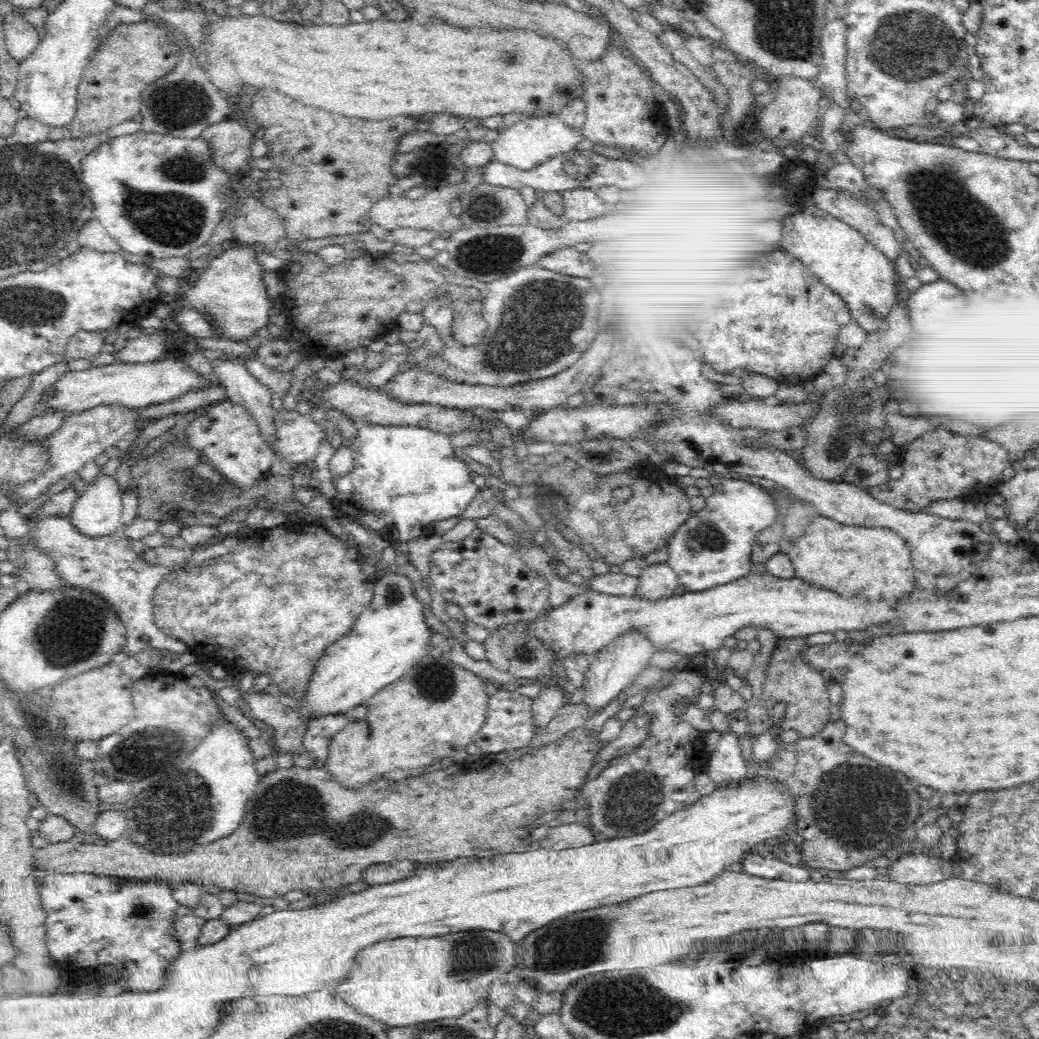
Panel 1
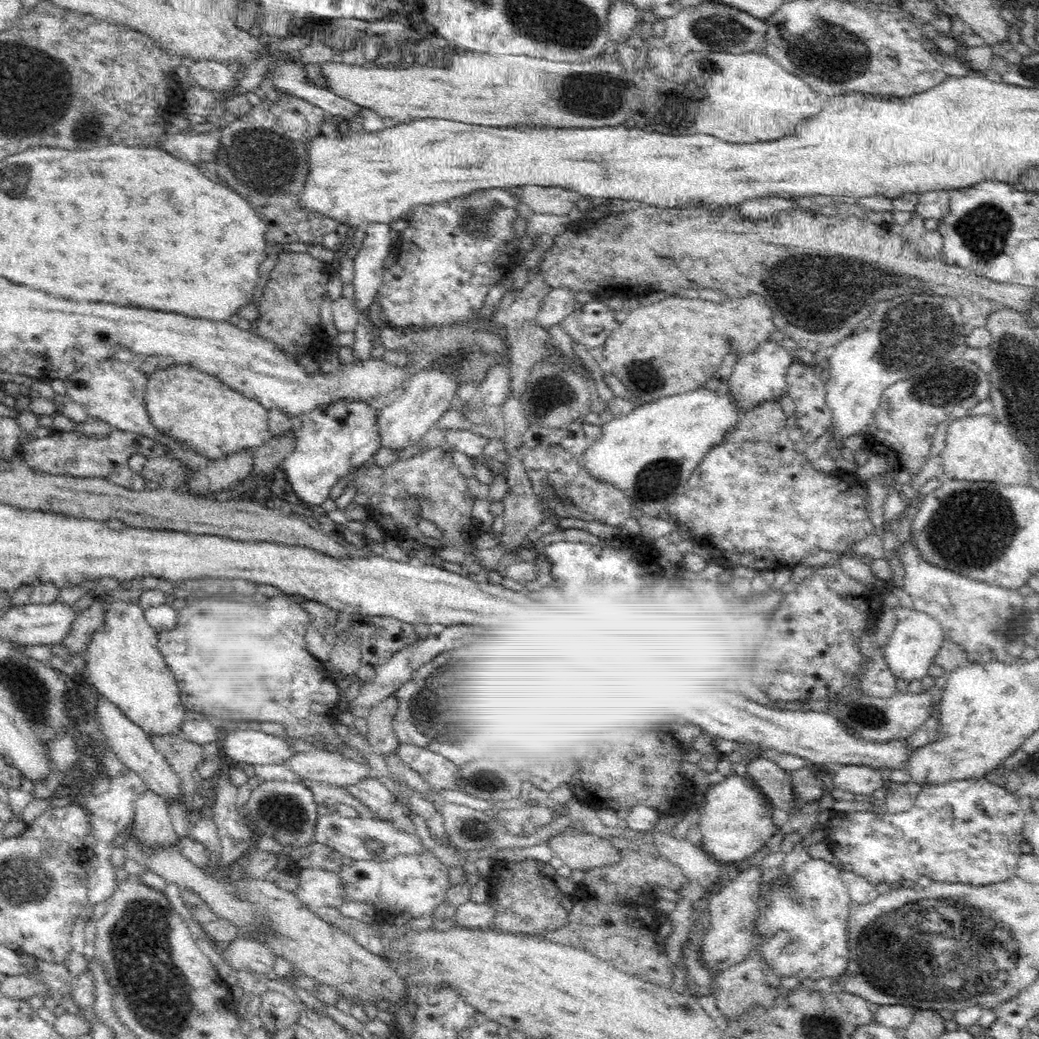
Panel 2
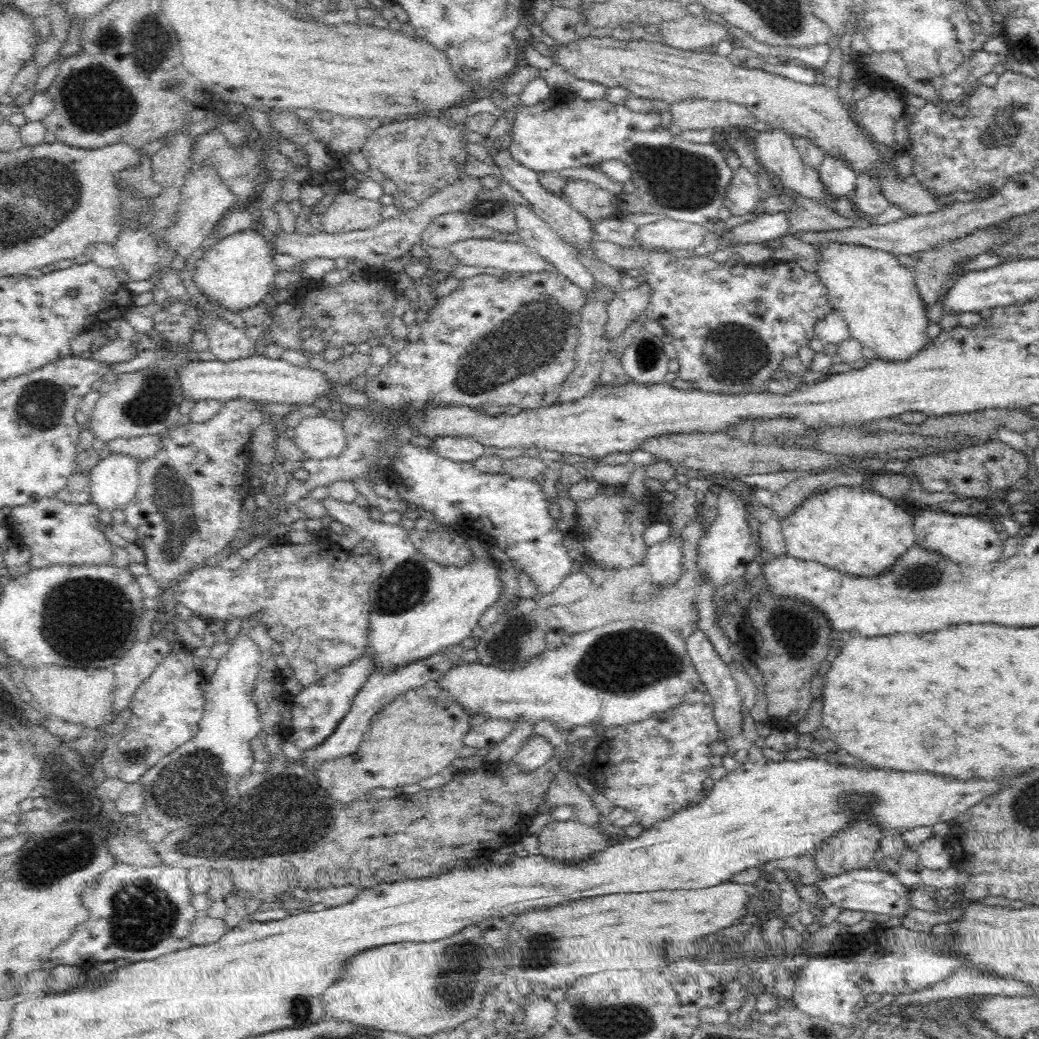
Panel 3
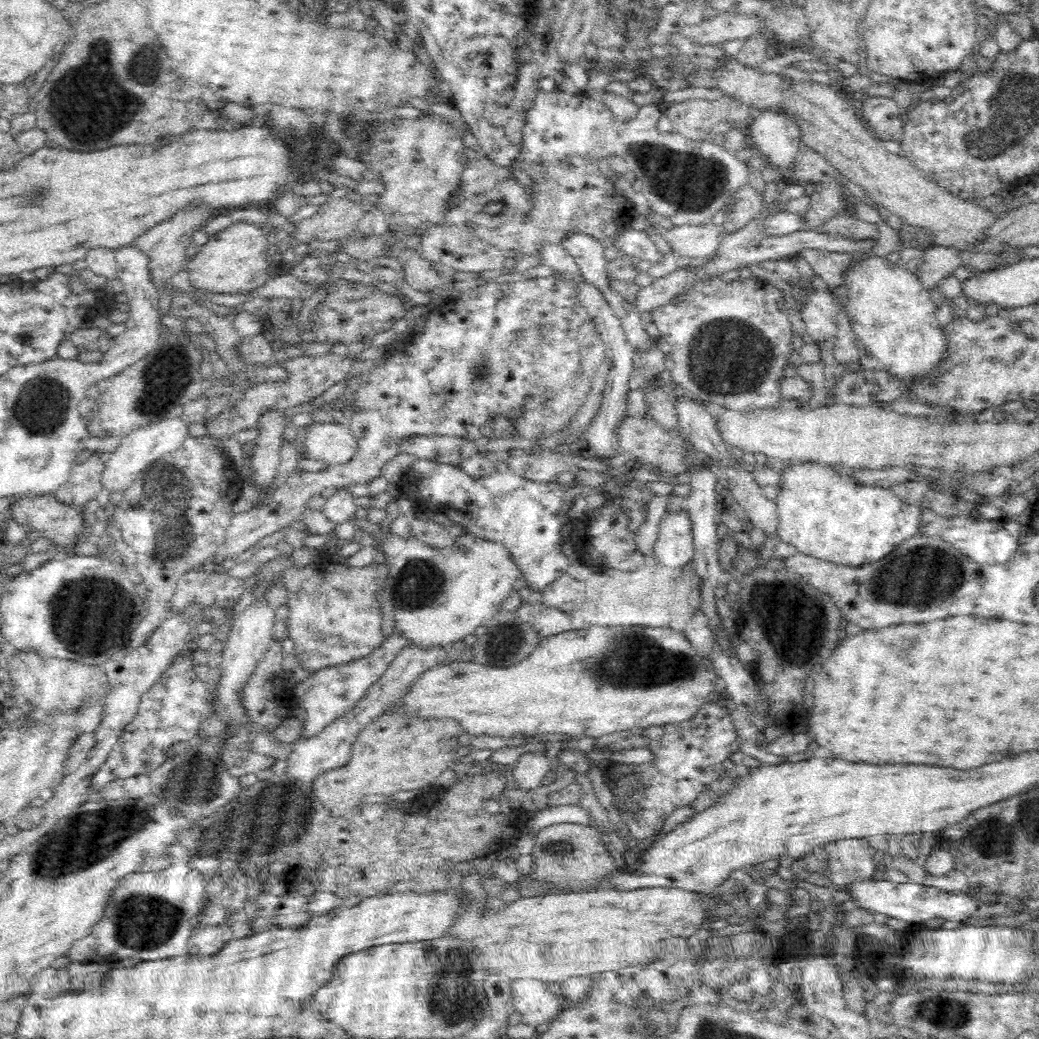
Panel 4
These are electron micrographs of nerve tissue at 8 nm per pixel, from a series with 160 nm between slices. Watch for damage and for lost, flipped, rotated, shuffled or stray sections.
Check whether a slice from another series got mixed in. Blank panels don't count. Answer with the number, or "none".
none

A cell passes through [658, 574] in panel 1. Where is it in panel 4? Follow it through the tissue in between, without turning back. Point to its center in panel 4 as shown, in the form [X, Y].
[674, 545]

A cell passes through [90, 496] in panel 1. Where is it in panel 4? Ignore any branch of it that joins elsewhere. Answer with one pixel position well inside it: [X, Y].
[145, 445]

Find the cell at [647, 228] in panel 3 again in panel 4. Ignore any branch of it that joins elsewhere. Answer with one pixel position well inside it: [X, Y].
[689, 242]

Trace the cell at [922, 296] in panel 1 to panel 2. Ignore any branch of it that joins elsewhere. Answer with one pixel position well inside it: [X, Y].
[28, 624]

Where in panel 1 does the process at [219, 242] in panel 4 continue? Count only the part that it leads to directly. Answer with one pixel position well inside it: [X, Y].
[232, 295]

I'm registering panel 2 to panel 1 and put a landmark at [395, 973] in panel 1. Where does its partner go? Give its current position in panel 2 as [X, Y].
[752, 111]

